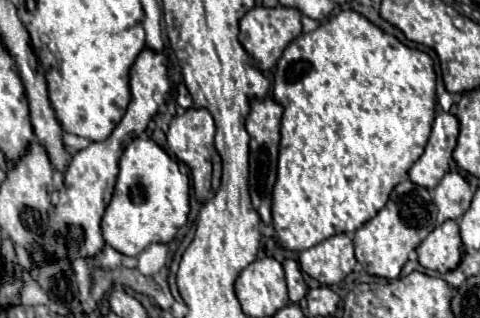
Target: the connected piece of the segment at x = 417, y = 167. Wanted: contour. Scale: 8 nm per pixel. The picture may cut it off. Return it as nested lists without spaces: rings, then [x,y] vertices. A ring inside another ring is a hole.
[[[448,112],[436,114],[430,140],[424,154],[410,168],[410,180],[432,190],[440,178],[450,171],[452,152],[458,140],[458,118]]]

